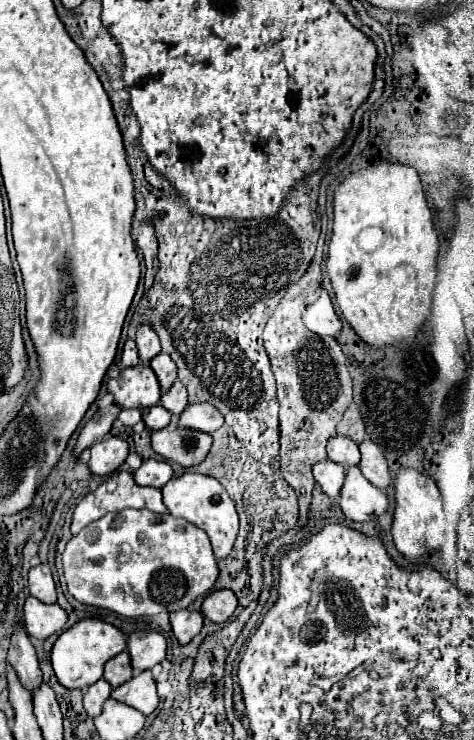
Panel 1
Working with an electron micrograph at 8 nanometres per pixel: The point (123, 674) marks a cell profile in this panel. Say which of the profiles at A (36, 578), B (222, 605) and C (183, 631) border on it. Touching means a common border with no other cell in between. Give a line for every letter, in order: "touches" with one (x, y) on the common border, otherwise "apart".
A: apart
B: apart
C: apart

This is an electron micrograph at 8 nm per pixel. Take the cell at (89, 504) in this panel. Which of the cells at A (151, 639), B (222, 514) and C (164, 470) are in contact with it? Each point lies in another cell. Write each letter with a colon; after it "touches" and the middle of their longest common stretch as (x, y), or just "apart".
A: apart
B: touches (162, 501)
C: touches (143, 485)

